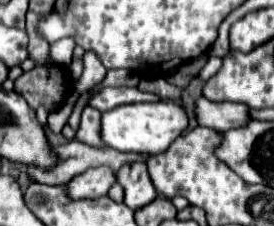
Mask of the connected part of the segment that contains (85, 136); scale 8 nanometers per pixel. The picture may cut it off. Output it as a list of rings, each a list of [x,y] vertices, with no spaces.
[[[88,105],[82,111],[82,121],[80,121],[80,129],[76,133],[76,139],[82,143],[90,143],[92,147],[106,147],[102,143],[102,137],[98,135],[98,127],[100,127],[100,113]]]

